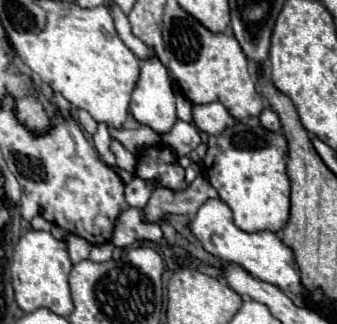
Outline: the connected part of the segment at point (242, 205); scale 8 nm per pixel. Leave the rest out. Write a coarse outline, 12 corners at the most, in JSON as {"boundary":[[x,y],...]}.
{"boundary":[[238,123],[208,139],[208,181],[242,231],[290,215],[288,141]]}

